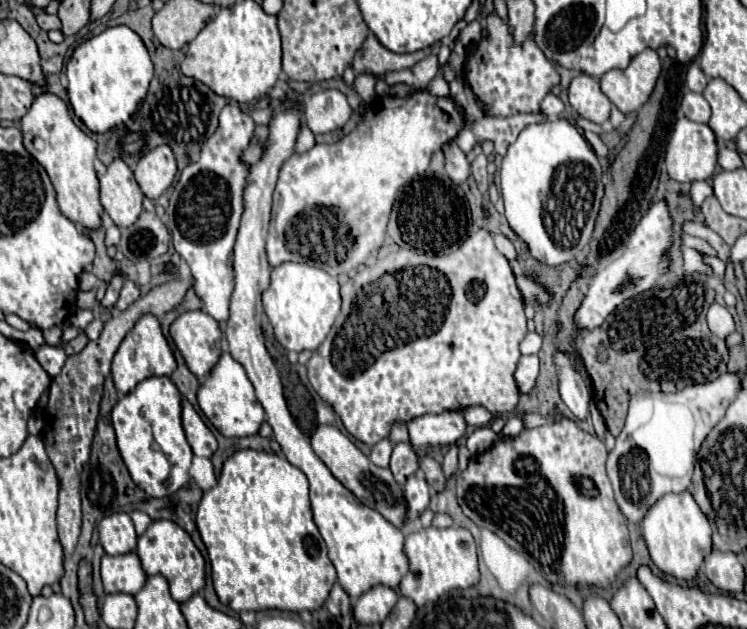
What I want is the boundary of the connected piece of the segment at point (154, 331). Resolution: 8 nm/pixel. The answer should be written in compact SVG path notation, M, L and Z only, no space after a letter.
M152 313L142 315L136 321L136 325L128 331L124 341L120 343L120 347L118 347L116 355L114 355L114 361L112 361L112 379L114 379L114 385L116 385L118 393L126 395L140 381L144 381L148 377L154 377L154 375L172 375L174 371L176 371L176 359L174 359L174 353L170 349L168 339L162 333L160 319L156 315L152 315Z

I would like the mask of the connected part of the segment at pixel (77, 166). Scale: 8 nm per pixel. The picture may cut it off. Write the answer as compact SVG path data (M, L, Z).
M42 93L34 99L30 111L20 119L24 145L30 155L46 169L56 195L60 211L74 223L86 229L98 229L102 225L102 205L98 191L98 175L94 169L96 141L88 137L70 117L64 101L52 93Z

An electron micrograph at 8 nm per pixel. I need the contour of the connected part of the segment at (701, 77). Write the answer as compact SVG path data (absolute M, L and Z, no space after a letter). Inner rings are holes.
M692 63L692 65L688 67L686 83L688 83L690 91L694 91L694 93L702 93L702 91L706 89L706 85L708 85L708 77L702 73L702 69L700 69L696 63Z

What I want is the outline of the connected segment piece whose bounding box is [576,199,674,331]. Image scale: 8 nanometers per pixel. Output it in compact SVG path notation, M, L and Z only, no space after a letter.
M664 199L660 201L652 201L646 215L640 219L640 223L634 227L632 235L630 235L630 243L626 247L626 251L612 261L610 265L606 265L604 269L600 269L588 289L588 295L582 301L582 307L576 313L576 327L580 331L584 329L596 329L600 327L600 323L604 323L604 319L628 297L634 297L642 291L648 291L650 287L656 285L656 281L668 273L670 269L670 257L666 255L668 249L674 243L674 231L672 231L672 217L668 211L668 203Z

